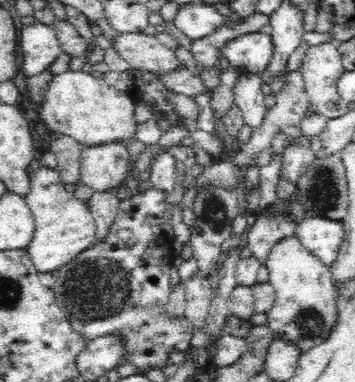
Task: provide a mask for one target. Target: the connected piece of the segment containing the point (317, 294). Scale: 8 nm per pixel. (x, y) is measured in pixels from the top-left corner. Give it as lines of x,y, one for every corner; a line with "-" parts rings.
294,234
282,238
277,246
270,252
266,268
270,273
269,284
275,289
275,302
267,313
267,326
273,331
274,339
284,339
290,341
292,345
306,352
318,346
329,338
331,331
337,324
339,309
339,295
333,282
331,266
323,264
318,258
315,258
306,248
301,240

